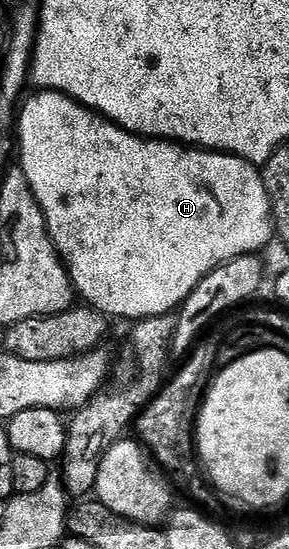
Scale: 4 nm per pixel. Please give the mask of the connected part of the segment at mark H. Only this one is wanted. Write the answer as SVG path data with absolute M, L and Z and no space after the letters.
M39 90L36 96L28 95L22 101L17 112L19 124L19 160L18 167L23 169L25 178L29 178L31 193L43 211L47 223L47 234L59 251L59 259L71 275L71 282L80 297L83 296L90 307L96 308L108 318L120 316L126 322L144 320L146 316L165 316L174 313L195 287L217 266L226 260L238 256L250 256L262 253L262 248L273 240L273 221L271 219L271 199L265 190L260 169L240 156L229 156L226 152L212 152L202 148L193 148L176 144L170 140L148 140L145 136L134 136L119 127L112 120L106 120L99 113L78 104L72 96L60 92Z

